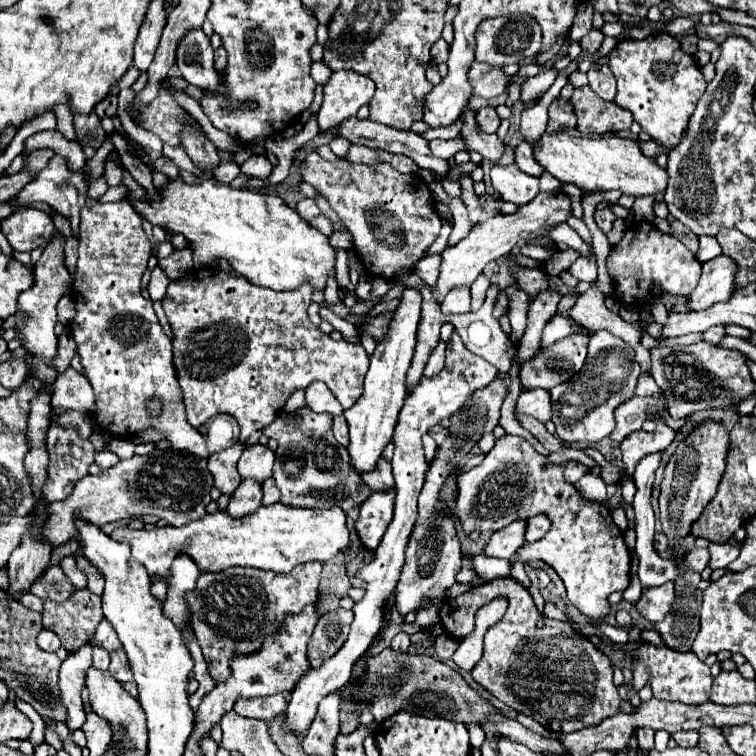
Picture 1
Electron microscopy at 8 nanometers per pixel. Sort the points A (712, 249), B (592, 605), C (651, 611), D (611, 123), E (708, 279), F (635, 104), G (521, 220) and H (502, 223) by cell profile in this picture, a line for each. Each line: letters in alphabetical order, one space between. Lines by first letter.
A
B
C
D
E
F
G H

